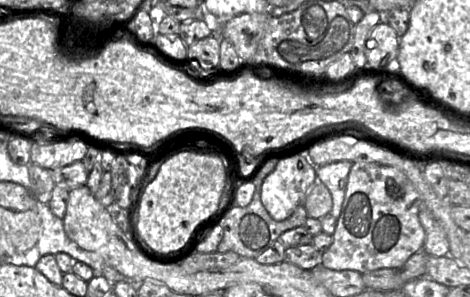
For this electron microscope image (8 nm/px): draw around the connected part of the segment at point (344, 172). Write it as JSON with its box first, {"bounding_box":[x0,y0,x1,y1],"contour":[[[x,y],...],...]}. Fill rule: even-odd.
{"bounding_box":[317,161,352,218],"contour":[[[337,161],[317,167],[318,181],[325,184],[331,193],[333,207],[330,214],[335,218],[341,214],[352,165],[350,161]]]}

